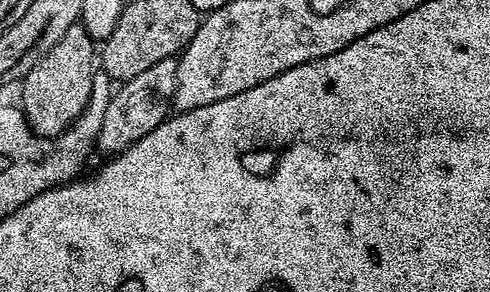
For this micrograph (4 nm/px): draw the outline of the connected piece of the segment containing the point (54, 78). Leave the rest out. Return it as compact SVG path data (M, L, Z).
M76 23L50 46L46 53L31 70L22 77L24 89L20 92L19 107L28 120L28 127L39 136L61 136L86 110L86 102L90 102L92 93L92 77L94 65L98 60L98 52L94 41L88 35L83 23Z

